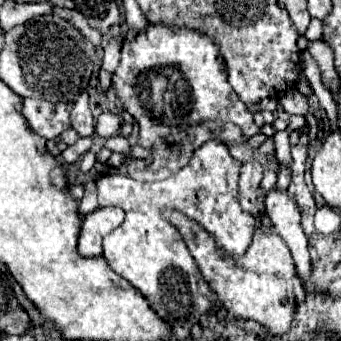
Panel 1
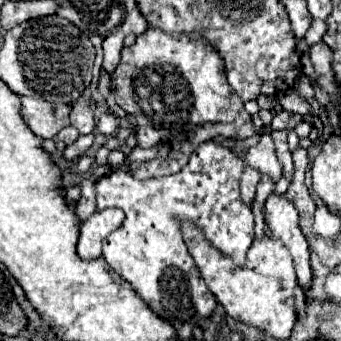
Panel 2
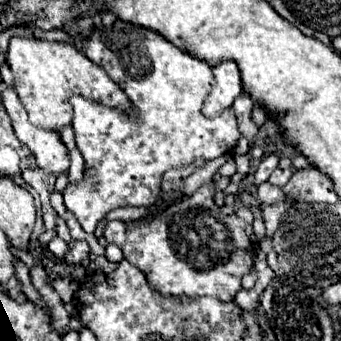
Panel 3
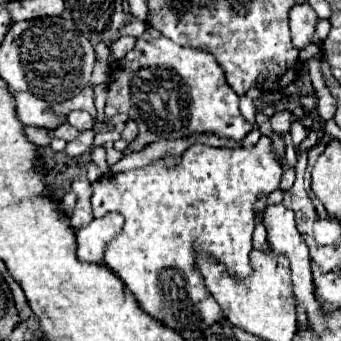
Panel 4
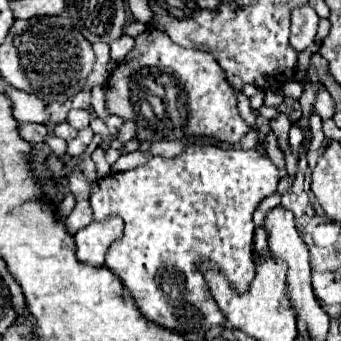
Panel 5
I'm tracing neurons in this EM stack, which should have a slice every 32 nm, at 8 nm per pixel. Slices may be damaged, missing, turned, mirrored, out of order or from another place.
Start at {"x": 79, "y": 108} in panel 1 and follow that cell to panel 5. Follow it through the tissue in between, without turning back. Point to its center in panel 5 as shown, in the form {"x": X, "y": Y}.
{"x": 79, "y": 119}

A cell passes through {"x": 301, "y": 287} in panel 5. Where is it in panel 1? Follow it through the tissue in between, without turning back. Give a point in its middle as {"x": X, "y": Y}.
{"x": 284, "y": 212}

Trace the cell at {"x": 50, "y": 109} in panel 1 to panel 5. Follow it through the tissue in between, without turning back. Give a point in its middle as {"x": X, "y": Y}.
{"x": 27, "y": 109}

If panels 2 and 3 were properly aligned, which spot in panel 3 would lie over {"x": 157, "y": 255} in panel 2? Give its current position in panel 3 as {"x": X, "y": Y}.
{"x": 159, "y": 86}

